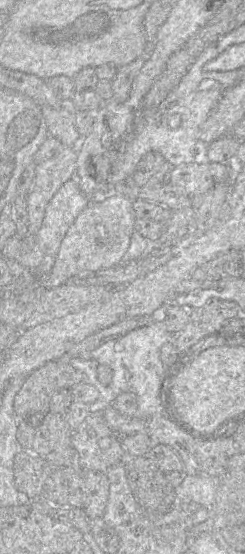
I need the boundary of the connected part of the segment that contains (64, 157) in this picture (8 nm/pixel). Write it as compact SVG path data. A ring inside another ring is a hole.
M48 135L36 152L33 162L35 164L35 178L26 195L26 201L29 216L29 234L36 235L41 227L45 210L50 200L60 187L72 178L76 172L77 150Z

